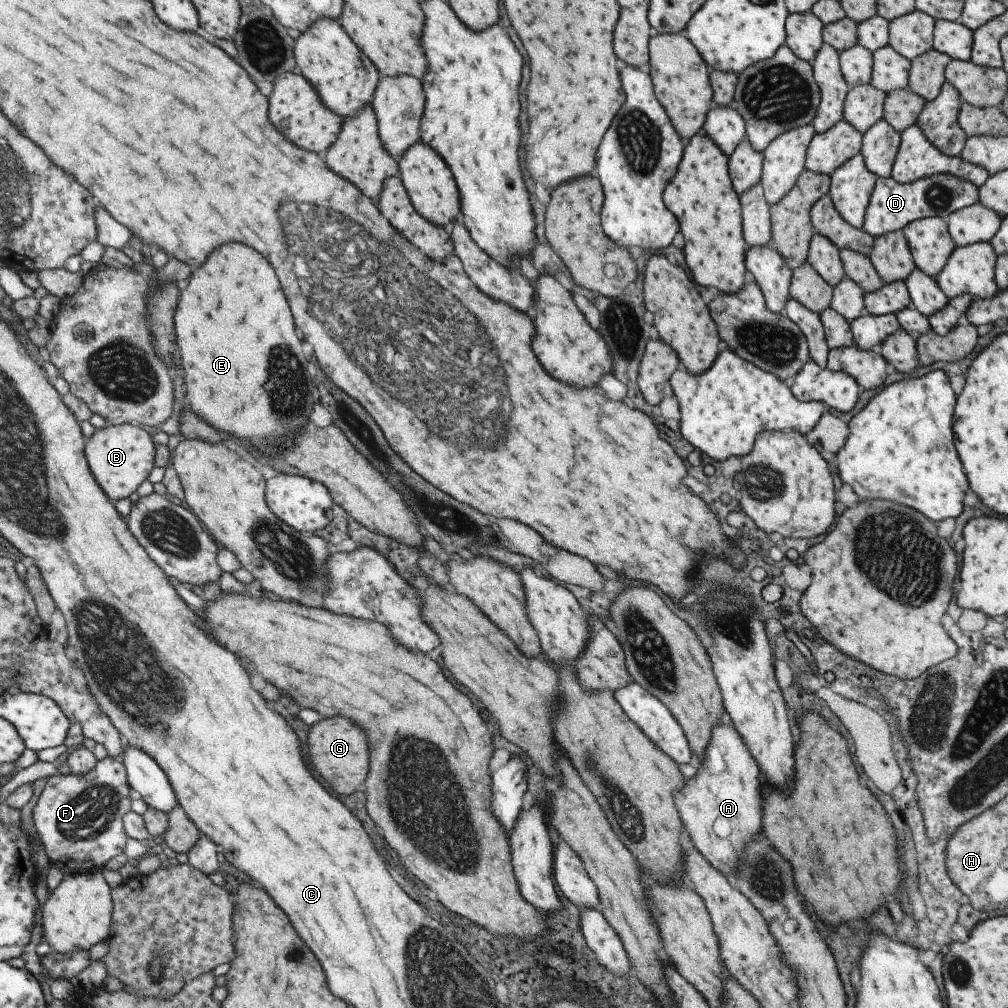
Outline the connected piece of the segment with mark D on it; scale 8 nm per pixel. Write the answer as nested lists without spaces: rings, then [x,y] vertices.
[[[945,173],[923,177],[910,183],[895,182],[890,176],[877,177],[864,212],[862,229],[877,238],[886,232],[903,230],[907,224],[917,219],[925,217],[945,219],[957,209],[977,203],[977,189],[972,182]]]

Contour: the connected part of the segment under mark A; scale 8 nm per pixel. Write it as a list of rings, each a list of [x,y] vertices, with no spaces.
[[[724,719],[720,722],[719,725],[716,725],[710,730],[710,741],[704,750],[704,759],[701,763],[694,763],[697,767],[697,775],[694,778],[688,778],[684,781],[684,784],[680,786],[678,791],[674,792],[674,805],[676,806],[677,812],[679,813],[679,818],[682,822],[682,828],[684,829],[686,838],[688,842],[695,848],[695,850],[700,852],[700,855],[713,867],[715,870],[718,870],[723,876],[731,876],[736,870],[736,865],[740,859],[740,853],[743,853],[746,849],[746,844],[749,843],[754,837],[758,835],[761,836],[762,832],[762,786],[763,780],[761,774],[758,770],[756,762],[753,760],[753,757],[749,754],[749,751],[746,749],[746,746],[743,744],[743,741],[740,739],[738,732],[729,724],[727,719]]]

